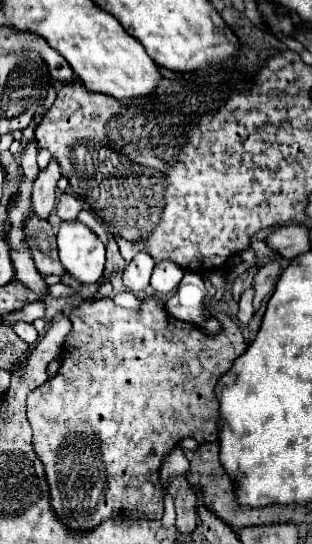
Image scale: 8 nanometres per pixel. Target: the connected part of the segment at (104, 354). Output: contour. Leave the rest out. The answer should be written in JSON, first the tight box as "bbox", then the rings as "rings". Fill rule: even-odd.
{"bbox":[27,296,247,528],"rings":[[[155,296],[139,300],[139,310],[119,308],[113,304],[111,298],[101,298],[95,302],[83,300],[71,310],[69,320],[71,320],[73,328],[65,338],[61,366],[59,366],[57,376],[51,378],[49,382],[41,384],[39,388],[35,388],[27,398],[27,418],[31,420],[31,426],[33,426],[33,446],[41,458],[41,462],[45,464],[45,474],[47,474],[47,482],[51,488],[51,506],[57,506],[57,514],[61,516],[61,520],[65,520],[67,524],[73,524],[73,528],[85,528],[85,526],[93,528],[93,526],[101,524],[105,518],[113,518],[121,512],[137,516],[137,518],[139,516],[145,516],[145,518],[161,518],[163,516],[163,488],[159,484],[159,468],[165,462],[165,458],[171,454],[171,450],[185,438],[195,438],[197,442],[215,442],[217,440],[217,400],[215,400],[213,388],[217,384],[217,378],[223,372],[227,372],[231,368],[233,360],[237,356],[241,356],[247,348],[239,326],[229,318],[229,314],[219,312],[215,318],[221,324],[221,332],[215,336],[209,336],[199,326],[193,326],[193,324],[173,318],[167,312],[165,302]]]}

